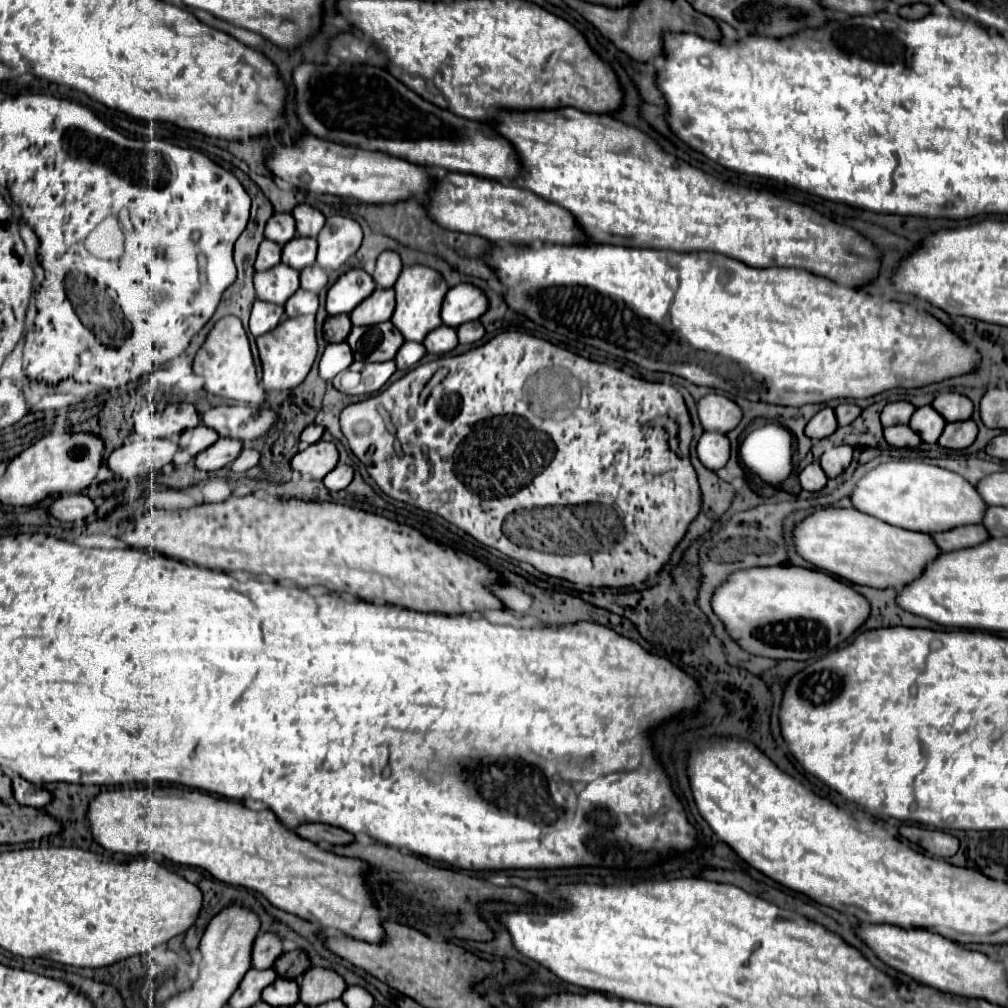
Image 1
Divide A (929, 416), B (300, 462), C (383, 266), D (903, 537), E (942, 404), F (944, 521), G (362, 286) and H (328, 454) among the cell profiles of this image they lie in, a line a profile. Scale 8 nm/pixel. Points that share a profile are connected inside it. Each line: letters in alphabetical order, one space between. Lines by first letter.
A
B H
C
D
E
F
G

